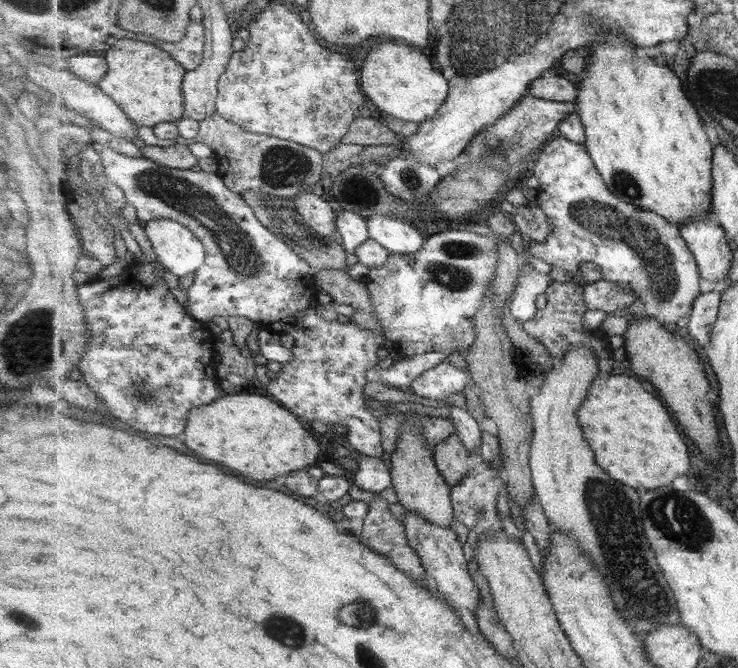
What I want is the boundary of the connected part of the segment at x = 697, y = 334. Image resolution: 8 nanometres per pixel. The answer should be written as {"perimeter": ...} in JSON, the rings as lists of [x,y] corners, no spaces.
{"perimeter":[[[713,290],[706,294],[701,294],[692,306],[685,327],[689,334],[704,346],[710,340],[710,332],[718,319],[722,294],[719,290]]]}

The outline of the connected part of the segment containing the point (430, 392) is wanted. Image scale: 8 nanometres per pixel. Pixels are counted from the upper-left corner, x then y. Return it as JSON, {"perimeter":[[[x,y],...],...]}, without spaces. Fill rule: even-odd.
{"perimeter":[[[444,361],[439,366],[430,368],[424,372],[409,388],[411,392],[434,399],[445,401],[449,394],[462,392],[468,386],[472,373],[465,369],[453,366],[451,362]]]}

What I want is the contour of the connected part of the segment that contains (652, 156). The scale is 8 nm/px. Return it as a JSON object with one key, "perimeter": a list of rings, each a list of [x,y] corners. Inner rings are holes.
{"perimeter":[[[597,27],[596,34],[602,36],[601,40],[588,45],[588,65],[581,75],[575,105],[585,125],[588,153],[609,190],[625,202],[659,214],[672,224],[689,224],[695,218],[711,215],[713,142],[703,131],[703,116],[697,114],[697,108],[687,97],[681,78],[656,57],[636,56],[637,46],[627,35],[604,32],[603,27]]]}

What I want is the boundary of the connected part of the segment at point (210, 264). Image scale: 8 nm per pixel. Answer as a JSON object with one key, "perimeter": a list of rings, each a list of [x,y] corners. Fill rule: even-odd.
{"perimeter":[[[95,143],[91,150],[101,156],[105,176],[116,182],[121,190],[125,191],[128,202],[137,210],[138,221],[149,223],[159,218],[169,218],[187,226],[196,234],[205,246],[207,259],[203,267],[196,270],[194,284],[188,288],[189,312],[193,318],[209,324],[213,316],[243,316],[251,321],[262,324],[275,334],[287,334],[294,338],[291,348],[295,360],[276,367],[277,376],[267,386],[268,396],[273,396],[277,402],[283,404],[309,425],[313,420],[325,422],[329,429],[337,424],[346,428],[345,437],[359,452],[372,457],[386,457],[383,435],[381,434],[380,417],[373,416],[367,405],[372,404],[365,396],[366,374],[370,368],[380,365],[377,350],[386,348],[386,338],[363,328],[352,320],[347,323],[327,320],[317,314],[319,302],[317,301],[318,287],[314,276],[315,269],[297,252],[278,238],[255,215],[253,207],[241,198],[240,194],[231,192],[222,174],[218,172],[205,172],[181,170],[161,166],[147,157],[131,157],[120,154],[110,148],[106,143]]]}

